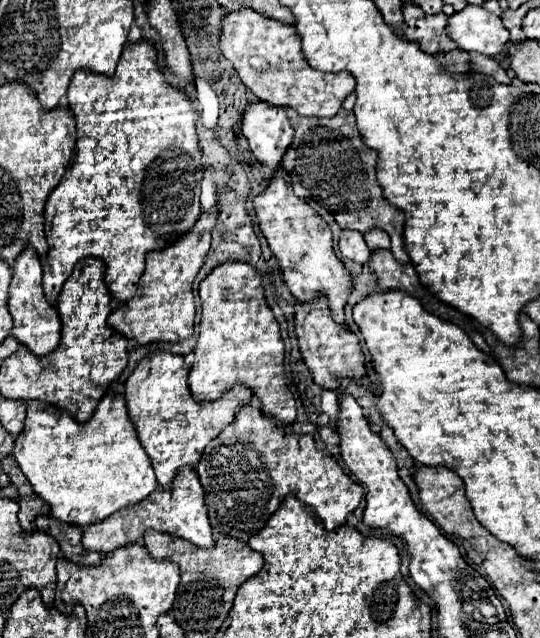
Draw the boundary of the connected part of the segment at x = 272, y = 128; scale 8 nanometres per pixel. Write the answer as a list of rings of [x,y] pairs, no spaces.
[[[263,100],[245,106],[241,132],[247,138],[253,156],[261,164],[267,164],[271,172],[281,162],[283,152],[287,150],[293,138],[293,128],[285,110],[273,108]]]

